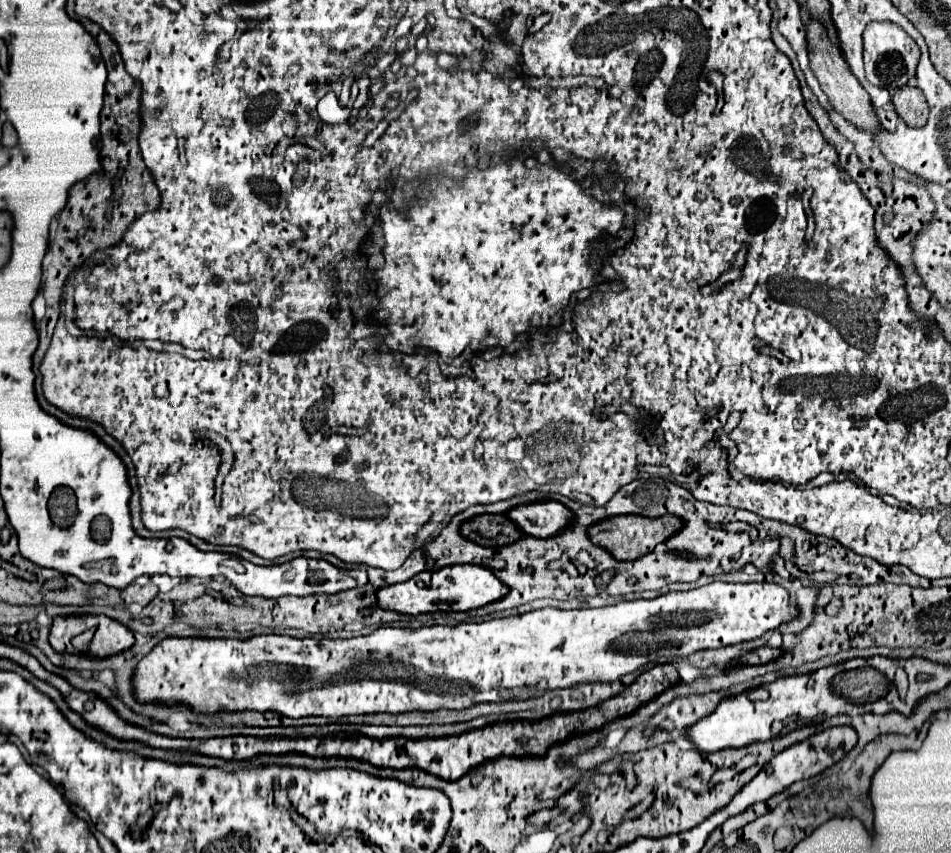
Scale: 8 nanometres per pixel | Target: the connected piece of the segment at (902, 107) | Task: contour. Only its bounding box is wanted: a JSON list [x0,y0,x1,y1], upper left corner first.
[893,85,929,127]

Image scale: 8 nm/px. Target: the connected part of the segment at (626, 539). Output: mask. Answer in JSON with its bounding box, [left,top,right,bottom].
[589,515,683,559]

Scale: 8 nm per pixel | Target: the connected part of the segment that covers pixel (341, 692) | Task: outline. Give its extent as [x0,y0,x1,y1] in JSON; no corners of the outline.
[131,583,799,719]

